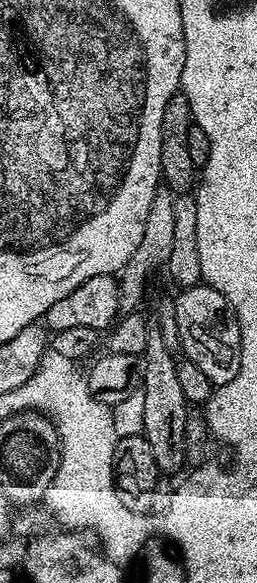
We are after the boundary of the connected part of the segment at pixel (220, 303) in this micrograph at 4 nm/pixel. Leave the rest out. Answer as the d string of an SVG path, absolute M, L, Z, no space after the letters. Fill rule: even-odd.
M203 283L189 289L180 289L177 294L175 294L174 300L176 302L178 335L180 336L183 356L195 363L202 374L209 377L213 386L230 383L230 379L234 379L234 375L238 375L240 370L240 328L232 313L232 308L228 306L227 299L218 290Z

